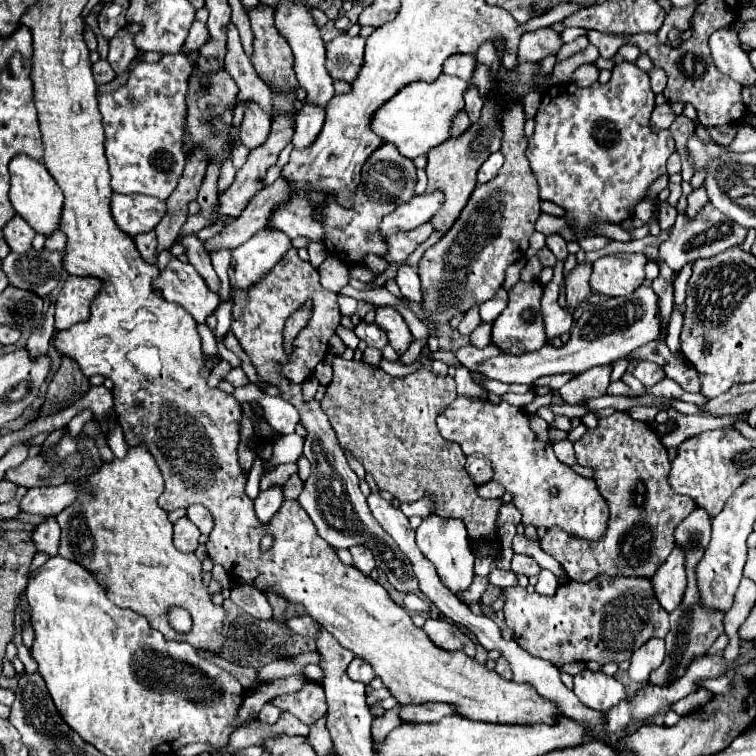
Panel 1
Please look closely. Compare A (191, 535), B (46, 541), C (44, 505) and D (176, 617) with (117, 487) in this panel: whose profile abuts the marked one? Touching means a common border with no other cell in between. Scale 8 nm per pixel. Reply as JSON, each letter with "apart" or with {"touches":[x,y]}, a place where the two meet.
{"A":{"touches":[175,543]},"B":{"touches":[59,533]},"C":{"touches":[71,502]},"D":{"touches":[171,624]}}

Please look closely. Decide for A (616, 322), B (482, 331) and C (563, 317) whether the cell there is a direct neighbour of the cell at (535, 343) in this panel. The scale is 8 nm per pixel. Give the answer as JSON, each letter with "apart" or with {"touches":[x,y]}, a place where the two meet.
{"A":{"touches":[526,351]},"B":{"touches":[491,331]},"C":{"touches":[542,315]}}

